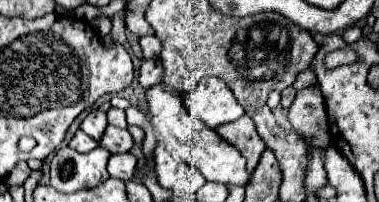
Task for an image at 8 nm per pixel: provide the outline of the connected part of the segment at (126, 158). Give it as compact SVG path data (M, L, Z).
M121 153L121 155L111 155L109 157L109 175L121 181L129 181L135 173L137 159L131 153Z

